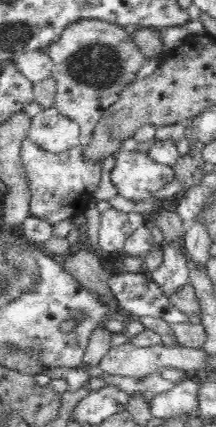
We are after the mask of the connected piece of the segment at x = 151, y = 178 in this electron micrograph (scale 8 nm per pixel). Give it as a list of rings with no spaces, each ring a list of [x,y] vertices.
[[[121,149],[115,153],[116,163],[111,181],[118,195],[133,202],[145,204],[152,193],[174,180],[174,171],[168,165],[160,165],[147,153]]]

